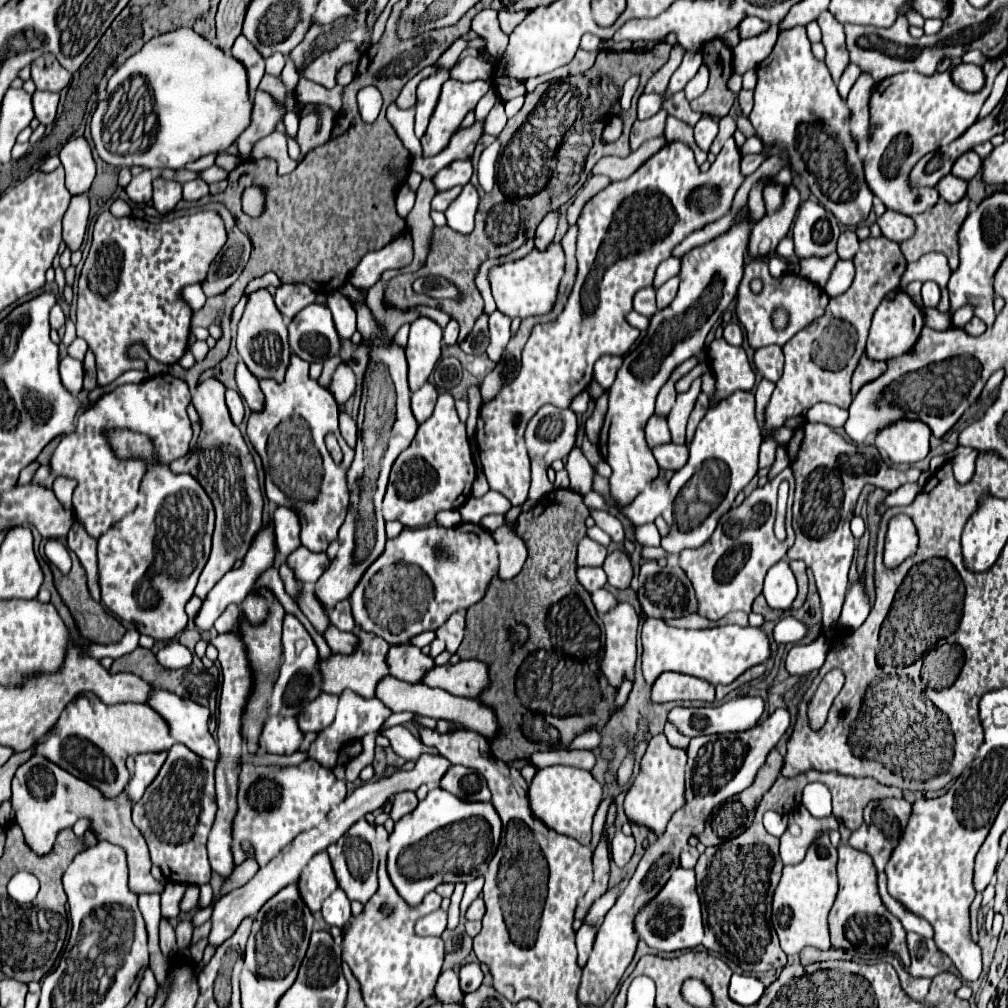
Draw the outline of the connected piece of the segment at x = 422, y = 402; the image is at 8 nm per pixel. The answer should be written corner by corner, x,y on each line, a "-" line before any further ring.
426,383
422,389
418,389
416,393
412,393
410,401
412,401
412,413
416,417
418,423
426,421
430,415
432,415
432,409
434,409
434,403
436,403
436,389
432,383

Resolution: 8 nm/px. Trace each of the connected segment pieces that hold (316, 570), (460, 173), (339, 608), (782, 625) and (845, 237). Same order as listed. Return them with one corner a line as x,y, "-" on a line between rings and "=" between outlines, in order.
300,545
286,557
286,565
294,571
294,577
306,585
306,583
316,583
330,565
330,561
326,553
312,553
310,549
=
454,161
446,165
438,175
432,179
438,191
446,191
456,185
466,185
472,177
472,163
470,161
=
350,601
336,603
336,607
328,613
328,617
340,631
352,631
352,627
354,627
354,619
350,613
=
792,616
789,618
791,620
780,620
776,625
776,629
774,629
776,643
798,643
806,637
806,633
808,633
806,623
798,621
=
850,229
844,231
844,233
840,233
840,237
838,237
838,249
836,249
838,257
840,259
852,259
856,255
856,251
858,251
858,237
856,237
856,233
850,231

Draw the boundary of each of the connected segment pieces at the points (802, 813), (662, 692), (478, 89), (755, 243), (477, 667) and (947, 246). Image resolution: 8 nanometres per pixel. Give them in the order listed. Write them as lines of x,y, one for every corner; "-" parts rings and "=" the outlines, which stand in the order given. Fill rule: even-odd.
802,805
794,809
788,815
788,829
780,837
782,863
784,865
800,863
806,855
806,847
814,843
814,835
818,835
818,831
828,831
828,829
838,829
838,821
834,817
816,819
=
666,671
652,685
652,701
714,701
714,685
692,675
=
448,79
444,83
436,109
430,117
430,125
422,137
424,157
432,157
438,151
442,151
442,147
446,147
446,143
456,133
466,113
476,107
476,103
486,95
488,89
488,81
462,83
456,79
=
790,185
784,193
784,201
778,211
766,213
758,223
752,227
750,243
748,243
748,253
752,257
766,257
772,251
776,251
776,245
780,243
782,237
786,237
794,215
800,205
800,195
794,185
=
460,661
456,665
432,667
422,677
428,687
444,689
458,697
478,697
478,691
486,685
486,665
480,661
=
964,197
958,203
946,203
944,199
940,199
930,211
924,211
920,215
914,215
914,223
916,223
916,231
910,239
900,243
901,251
907,263
917,261
922,255
931,251
946,254
948,263
952,271
958,267
958,231
964,223
964,219
968,217
968,199

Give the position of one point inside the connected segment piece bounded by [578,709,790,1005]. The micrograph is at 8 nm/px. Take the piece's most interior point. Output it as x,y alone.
719,766

